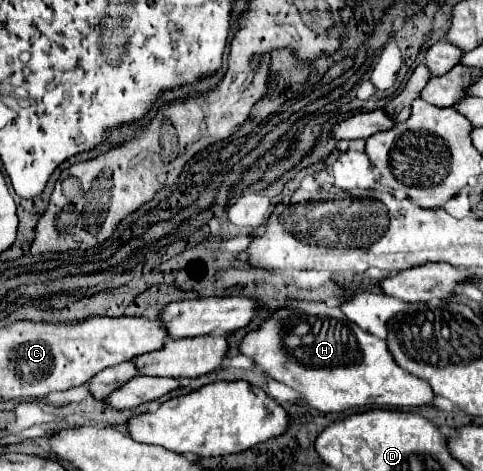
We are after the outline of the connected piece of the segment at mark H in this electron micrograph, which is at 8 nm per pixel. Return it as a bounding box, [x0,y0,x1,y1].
[239,299,433,413]

